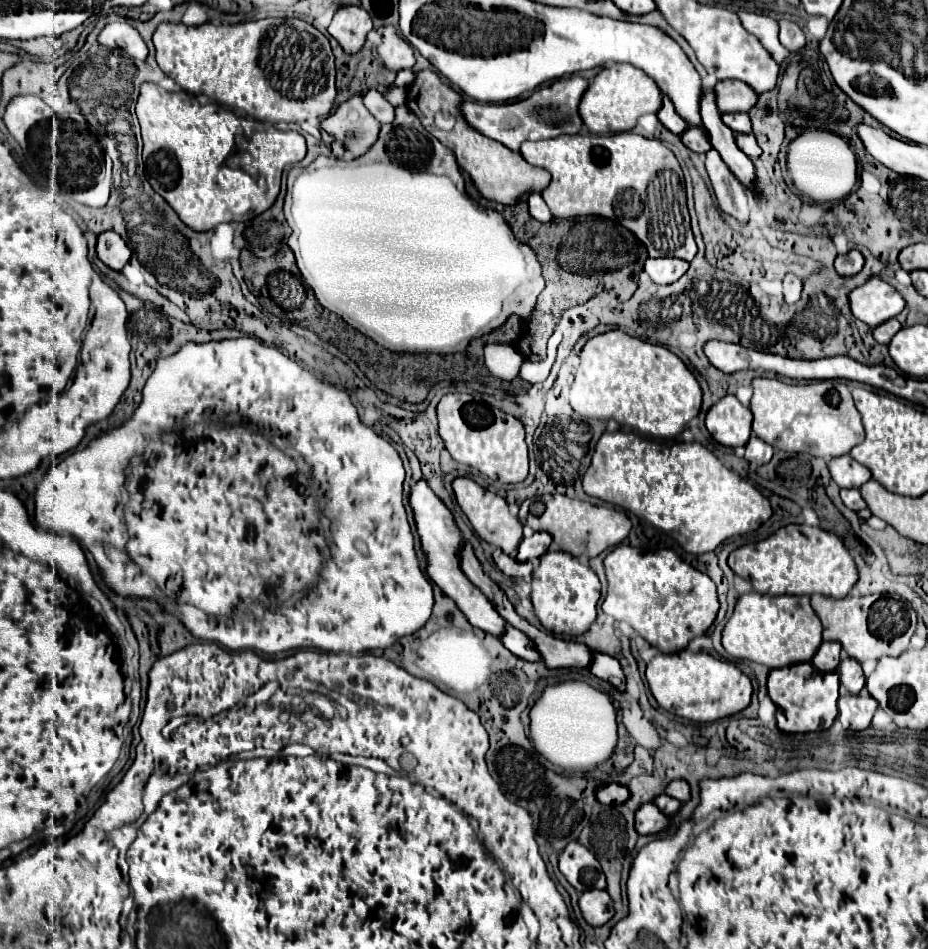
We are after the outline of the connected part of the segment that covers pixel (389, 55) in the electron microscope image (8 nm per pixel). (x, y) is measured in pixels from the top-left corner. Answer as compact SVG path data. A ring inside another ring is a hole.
M383 26L377 30L379 38L379 56L385 62L385 66L391 72L399 72L403 68L413 68L415 66L415 56L413 56L413 46L407 44L393 26Z

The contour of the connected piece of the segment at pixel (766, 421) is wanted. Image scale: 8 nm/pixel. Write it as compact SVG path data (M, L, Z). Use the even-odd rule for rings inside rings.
M755 378L753 380L753 398L751 398L751 412L753 412L753 434L771 444L773 448L785 452L807 452L819 458L833 458L849 454L853 446L863 442L865 432L861 424L861 416L853 404L851 390L841 380L819 380L815 384L785 384L779 380L769 378Z

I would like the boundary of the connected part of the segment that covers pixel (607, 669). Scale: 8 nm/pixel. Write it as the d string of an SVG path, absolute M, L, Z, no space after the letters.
M599 652L599 654L595 654L595 662L589 666L589 670L591 670L597 678L601 678L601 680L605 680L605 682L611 682L615 688L625 690L625 674L623 674L621 664L619 664L617 658Z

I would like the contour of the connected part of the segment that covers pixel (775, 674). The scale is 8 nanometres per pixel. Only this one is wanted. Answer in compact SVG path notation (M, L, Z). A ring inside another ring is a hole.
M809 662L793 664L787 668L771 670L767 682L769 698L777 706L777 724L783 732L815 732L827 730L837 718L837 698L839 698L839 674L819 674Z

